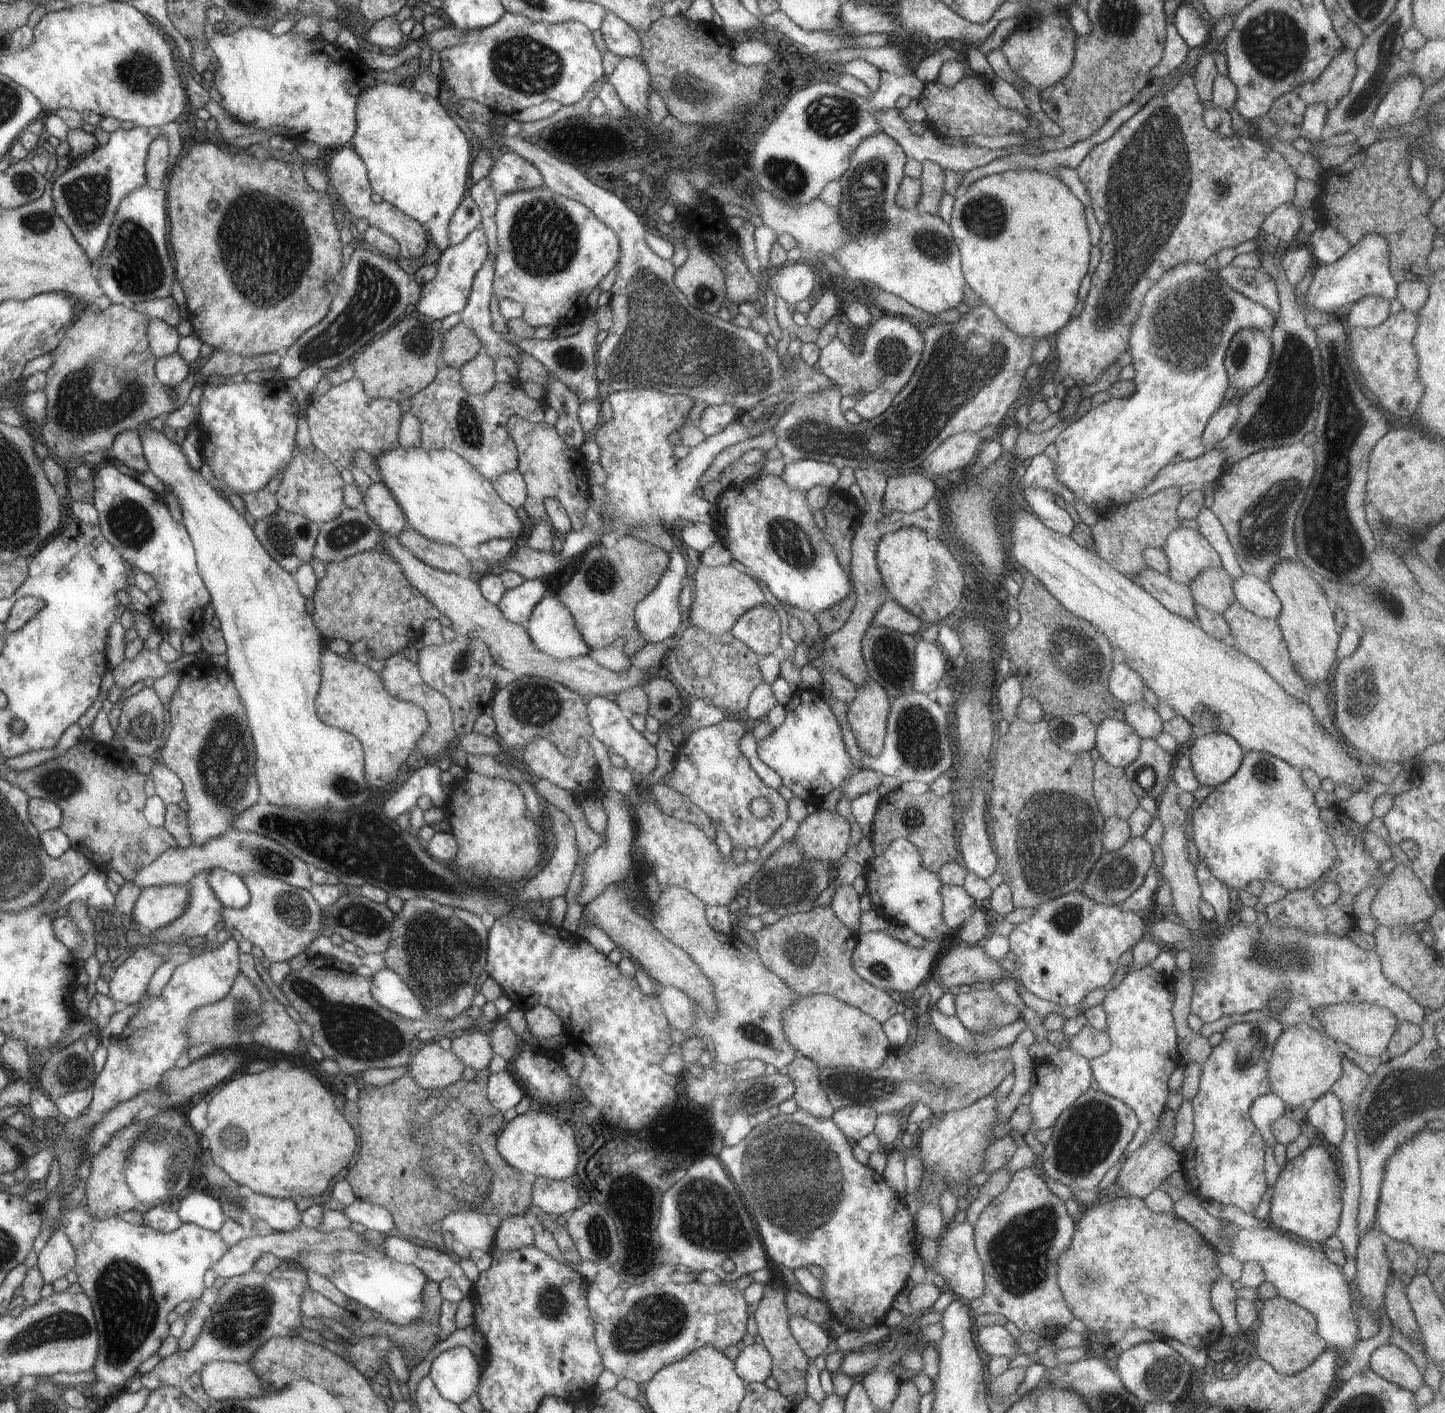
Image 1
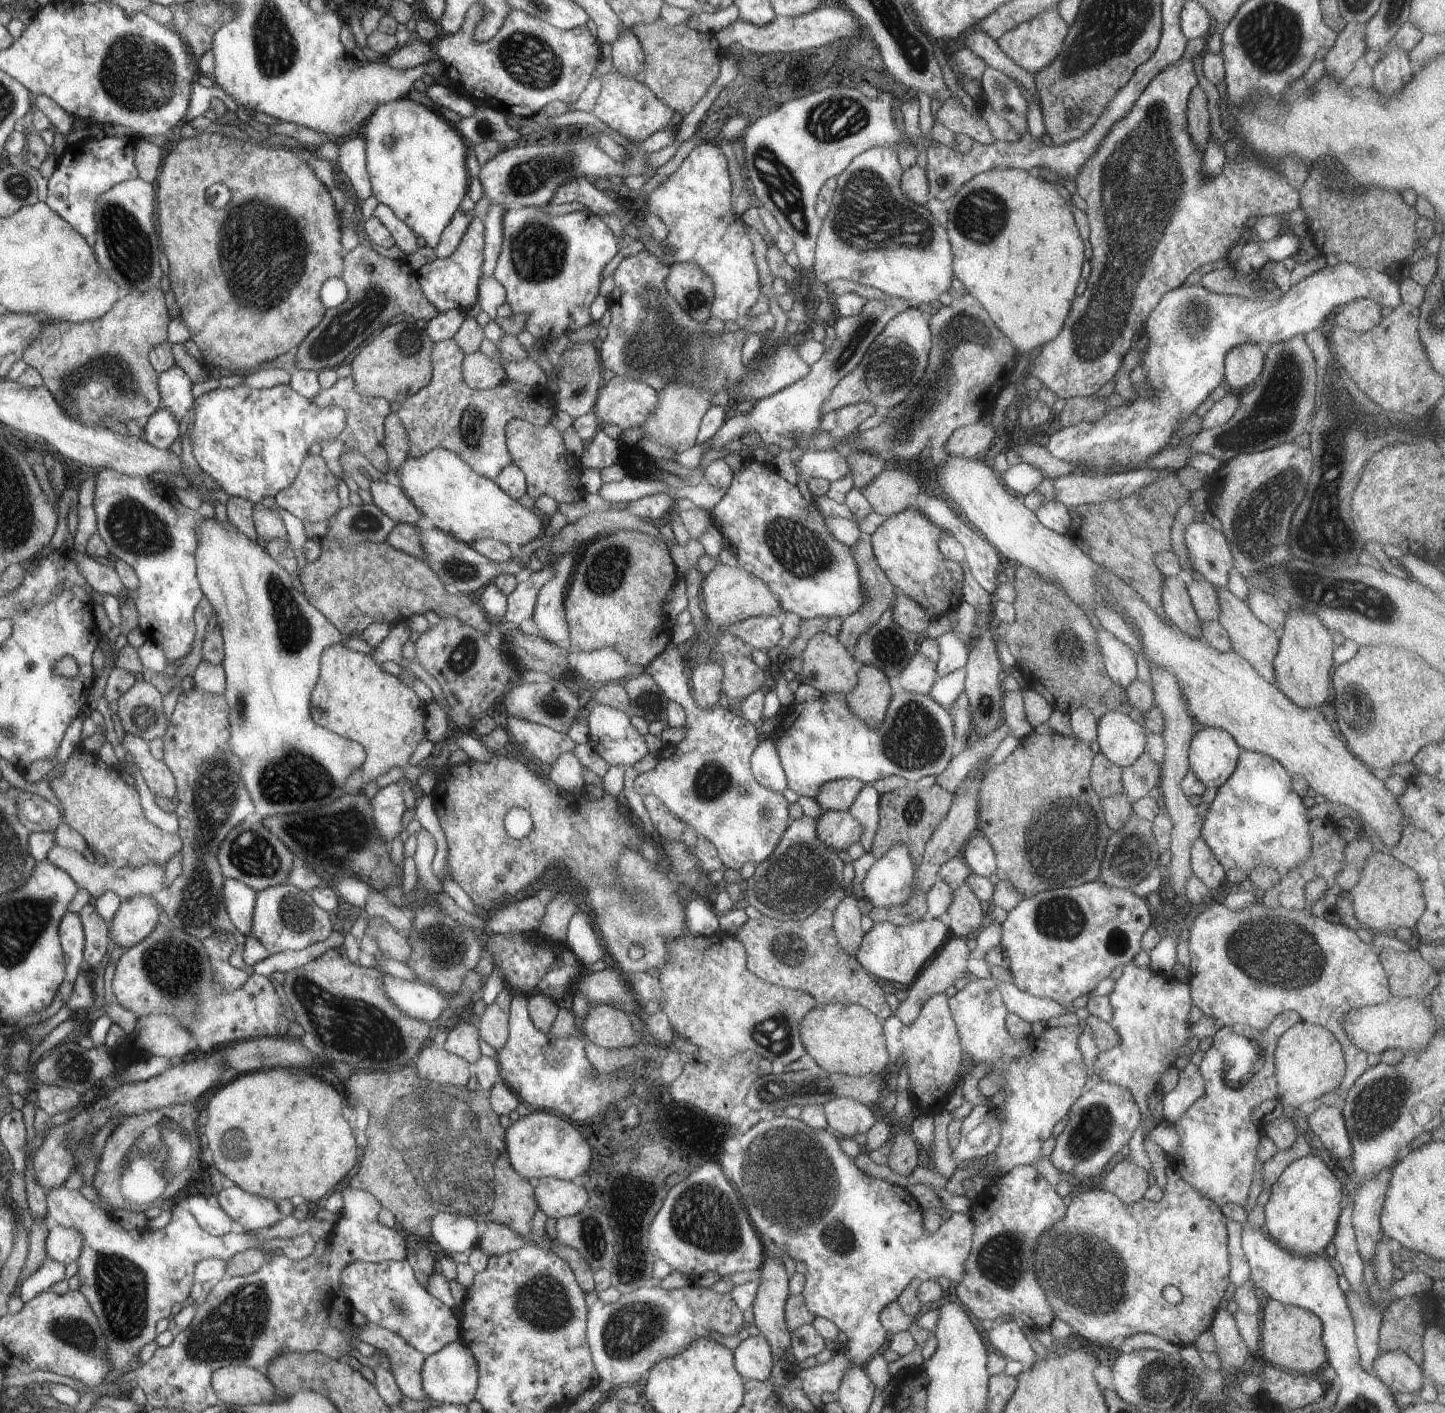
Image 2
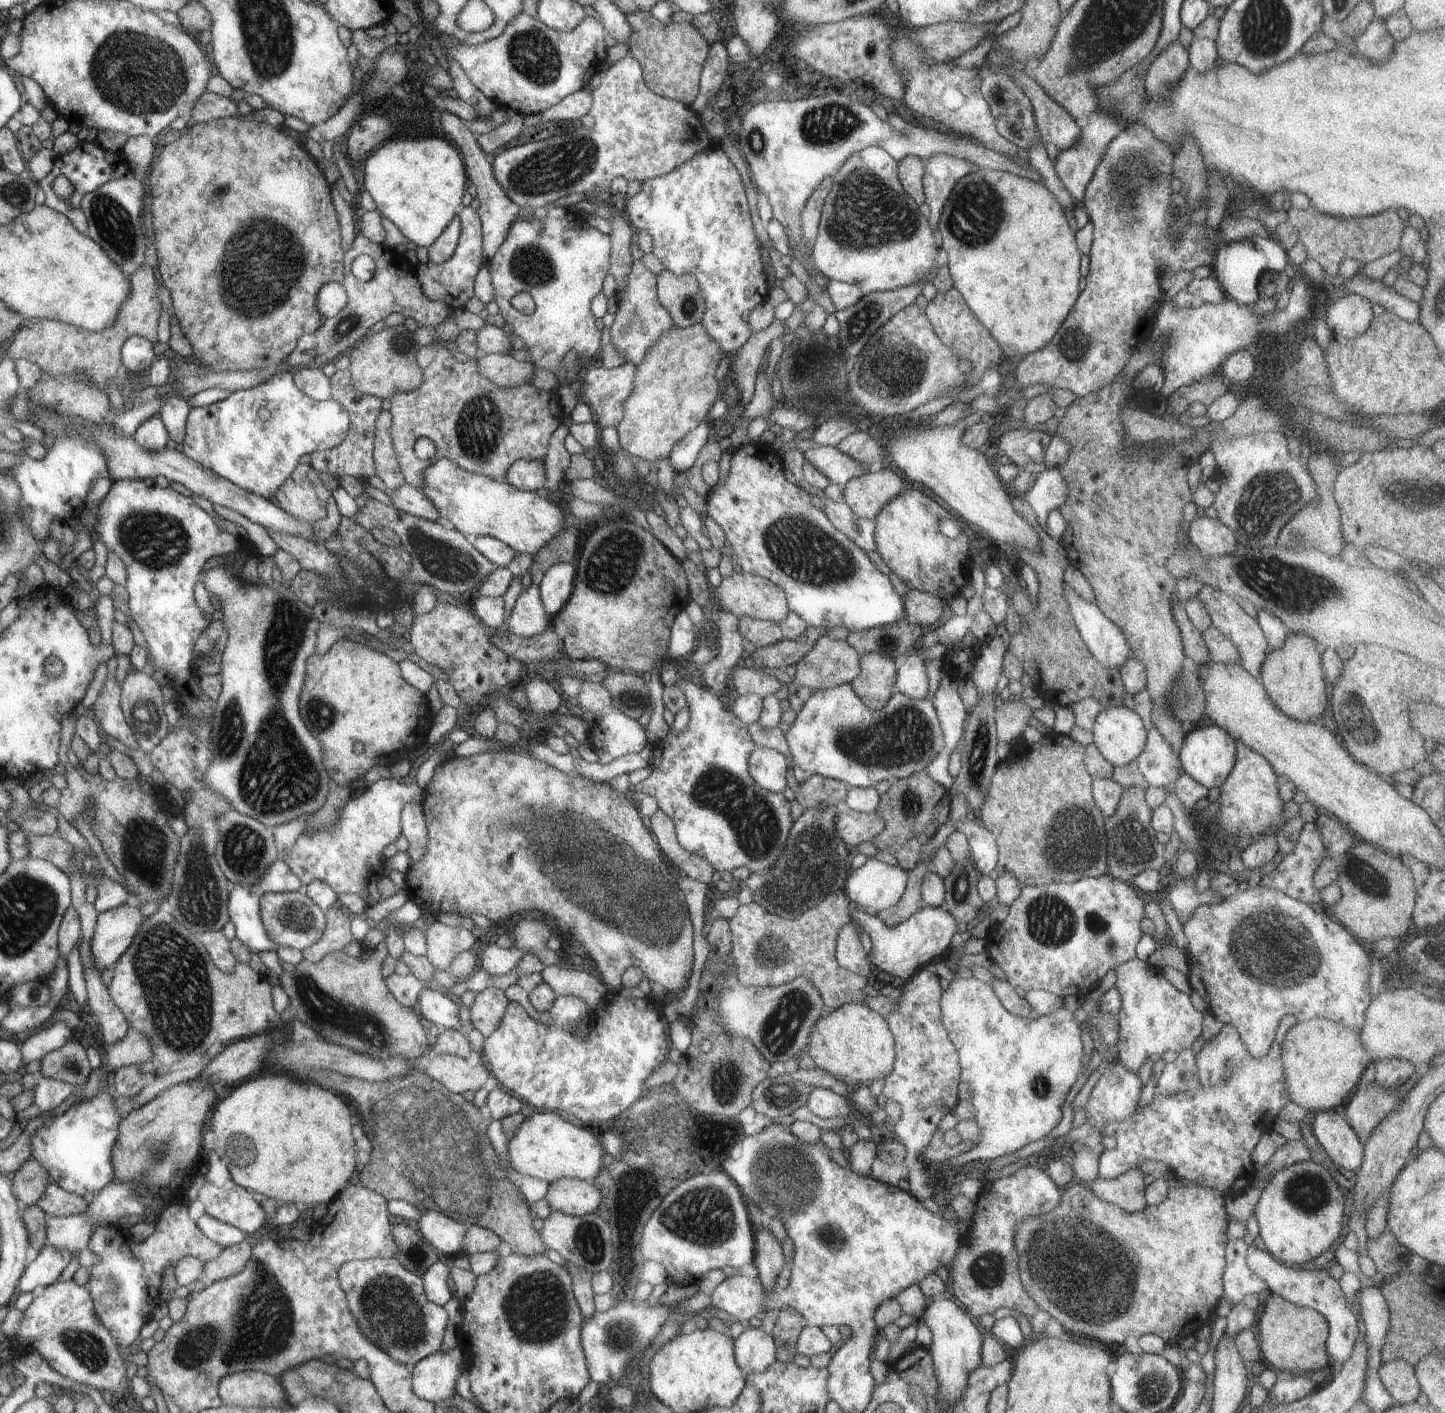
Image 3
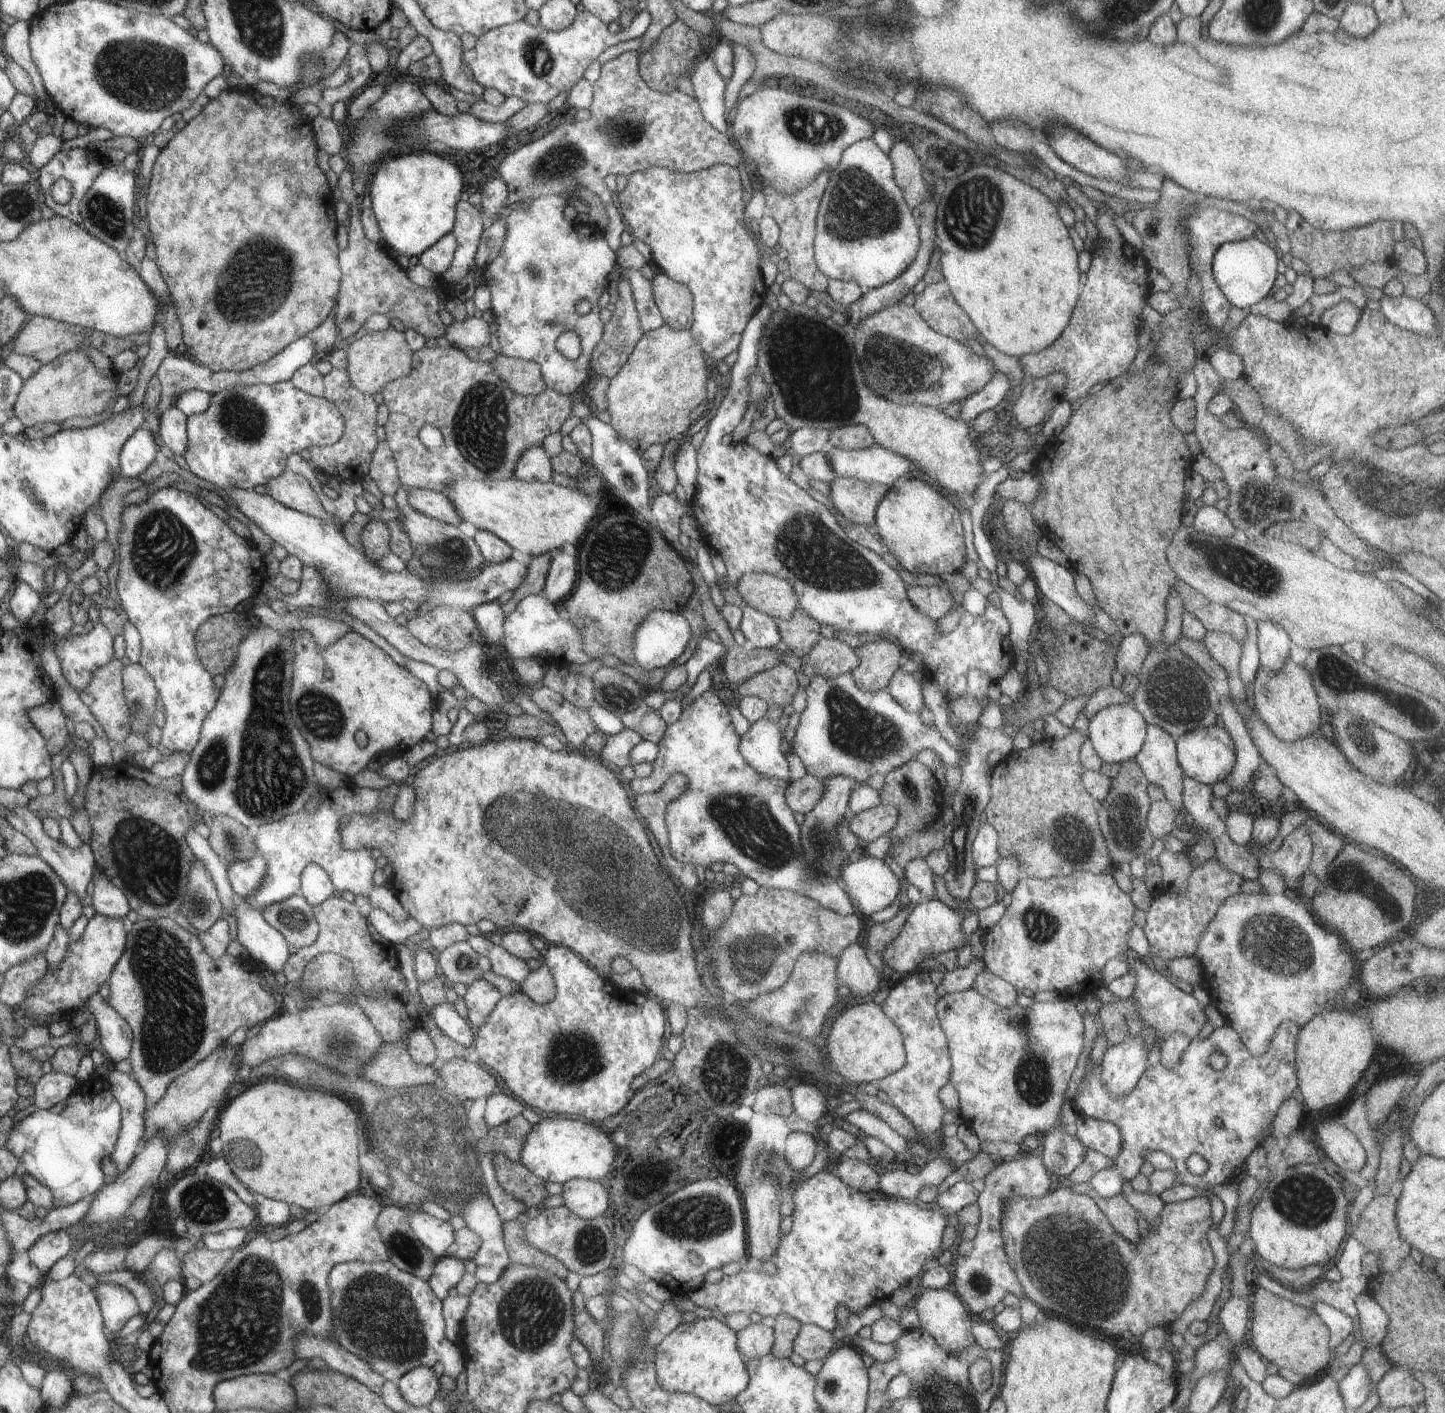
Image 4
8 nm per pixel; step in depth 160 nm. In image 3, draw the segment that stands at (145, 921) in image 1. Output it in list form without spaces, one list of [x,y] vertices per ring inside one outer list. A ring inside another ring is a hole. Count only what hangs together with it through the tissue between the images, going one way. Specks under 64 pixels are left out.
[[[135,902],[99,913],[91,951],[100,972],[119,962],[139,934],[144,919]]]

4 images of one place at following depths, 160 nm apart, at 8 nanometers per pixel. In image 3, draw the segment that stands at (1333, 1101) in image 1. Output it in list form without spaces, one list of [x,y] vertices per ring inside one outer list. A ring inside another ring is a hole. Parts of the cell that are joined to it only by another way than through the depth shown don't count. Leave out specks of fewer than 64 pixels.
[[[1341,1111],[1316,1112],[1312,1132],[1338,1168],[1358,1172],[1363,1161],[1363,1144]]]

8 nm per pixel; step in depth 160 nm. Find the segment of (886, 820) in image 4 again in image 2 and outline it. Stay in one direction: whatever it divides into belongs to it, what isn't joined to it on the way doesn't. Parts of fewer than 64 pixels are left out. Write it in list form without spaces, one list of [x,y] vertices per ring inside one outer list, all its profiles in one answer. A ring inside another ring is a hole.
[[[826,811],[816,818],[818,838],[837,853],[860,840],[863,826],[848,811]]]

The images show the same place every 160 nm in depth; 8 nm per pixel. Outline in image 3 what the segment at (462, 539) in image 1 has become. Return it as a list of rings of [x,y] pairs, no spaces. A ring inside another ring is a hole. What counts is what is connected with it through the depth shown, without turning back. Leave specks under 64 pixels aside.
[[[446,457],[427,468],[423,492],[404,484],[394,492],[389,492],[389,495],[392,505],[406,514],[427,521],[442,516],[450,520],[464,536],[492,537],[520,553],[535,555],[548,540],[559,535],[560,520],[564,526],[560,508],[548,498],[517,489],[506,480],[471,473]]]

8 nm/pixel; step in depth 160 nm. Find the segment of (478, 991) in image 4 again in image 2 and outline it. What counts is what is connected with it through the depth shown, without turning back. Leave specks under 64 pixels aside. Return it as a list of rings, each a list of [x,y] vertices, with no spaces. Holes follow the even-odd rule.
[[[505,986],[498,998],[487,1005],[480,1018],[479,1035],[496,1051],[503,1049],[509,1039],[509,1008],[512,997]]]

